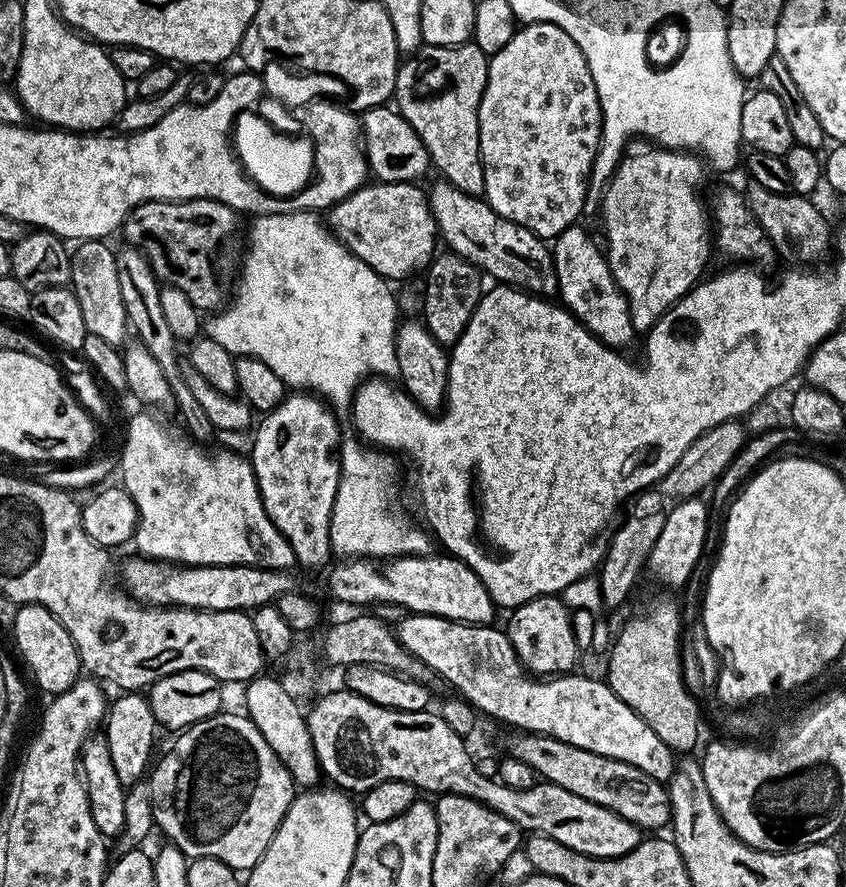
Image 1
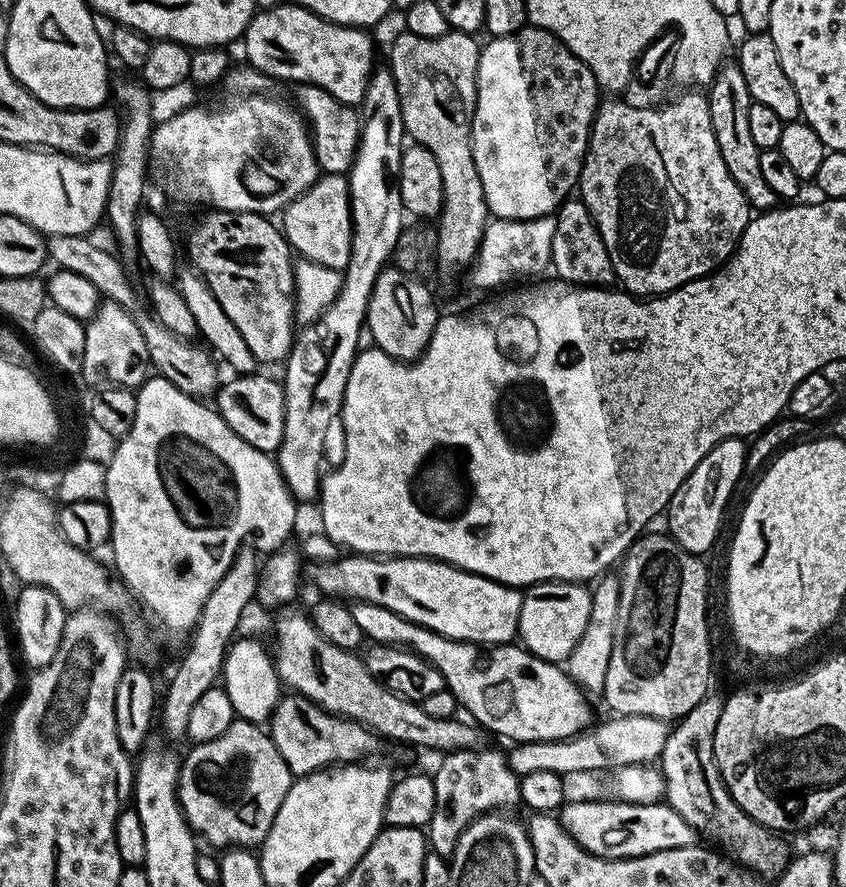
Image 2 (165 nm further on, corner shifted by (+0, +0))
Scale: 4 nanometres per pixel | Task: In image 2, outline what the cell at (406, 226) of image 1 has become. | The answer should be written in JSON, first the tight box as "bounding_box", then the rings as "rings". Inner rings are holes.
{"bounding_box":[282,174,352,270],"rings":[[[324,174],[321,175],[319,180],[315,180],[309,187],[303,189],[300,192],[301,196],[294,200],[289,199],[282,209],[282,215],[284,215],[284,224],[282,223],[282,231],[284,237],[288,239],[288,244],[292,247],[293,253],[297,257],[309,260],[311,264],[317,264],[318,266],[326,266],[327,268],[334,268],[342,270],[350,262],[350,254],[352,253],[352,203],[350,202],[350,194],[348,193],[348,178],[344,174]]]}

